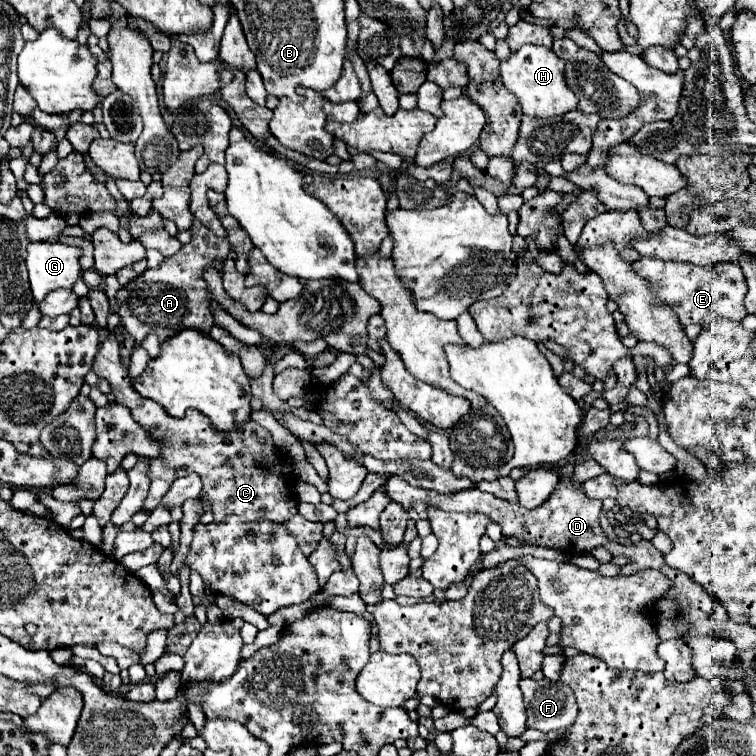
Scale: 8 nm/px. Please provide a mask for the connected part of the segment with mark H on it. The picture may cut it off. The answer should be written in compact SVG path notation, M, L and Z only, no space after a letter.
M526 46L518 52L512 52L510 58L500 60L500 78L502 84L518 98L522 112L534 118L550 118L562 116L568 110L574 110L578 100L564 82L564 60L556 58L552 50L544 46Z

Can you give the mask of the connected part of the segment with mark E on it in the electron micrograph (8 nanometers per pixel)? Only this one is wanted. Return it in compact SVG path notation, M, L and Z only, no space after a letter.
M640 258L632 264L632 270L644 276L652 288L656 288L656 300L664 300L682 326L700 324L708 326L716 318L742 320L748 312L744 306L746 296L746 278L742 274L740 264L736 262L718 262L712 268L696 266L688 262L664 262L652 258Z

